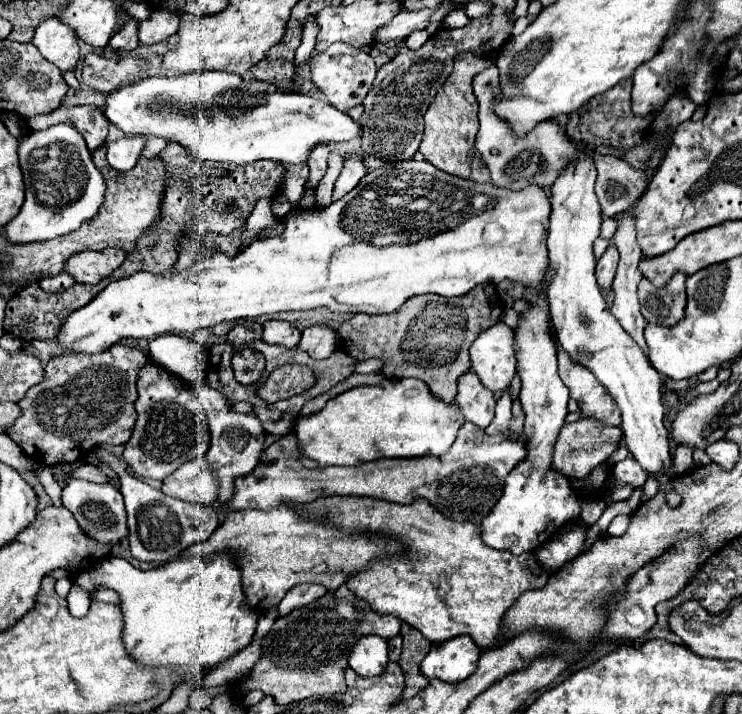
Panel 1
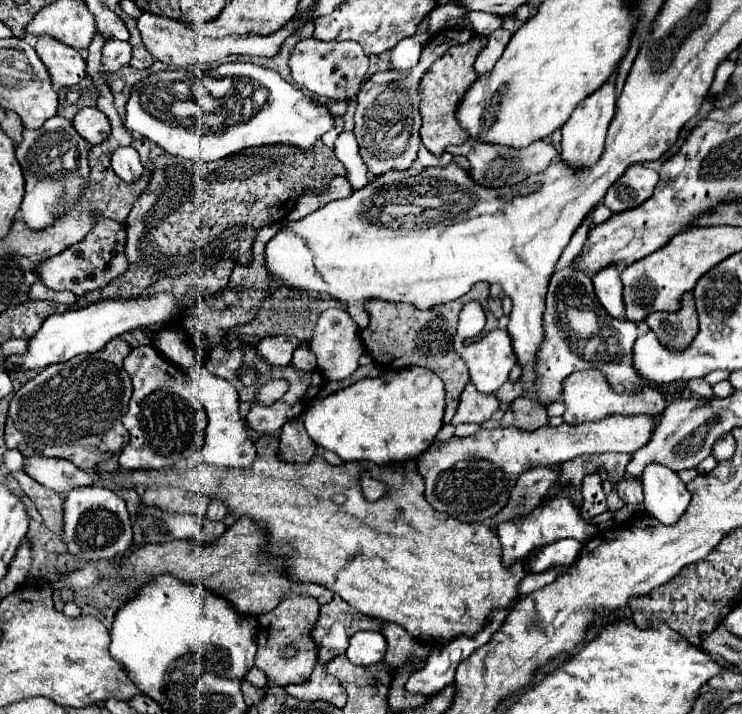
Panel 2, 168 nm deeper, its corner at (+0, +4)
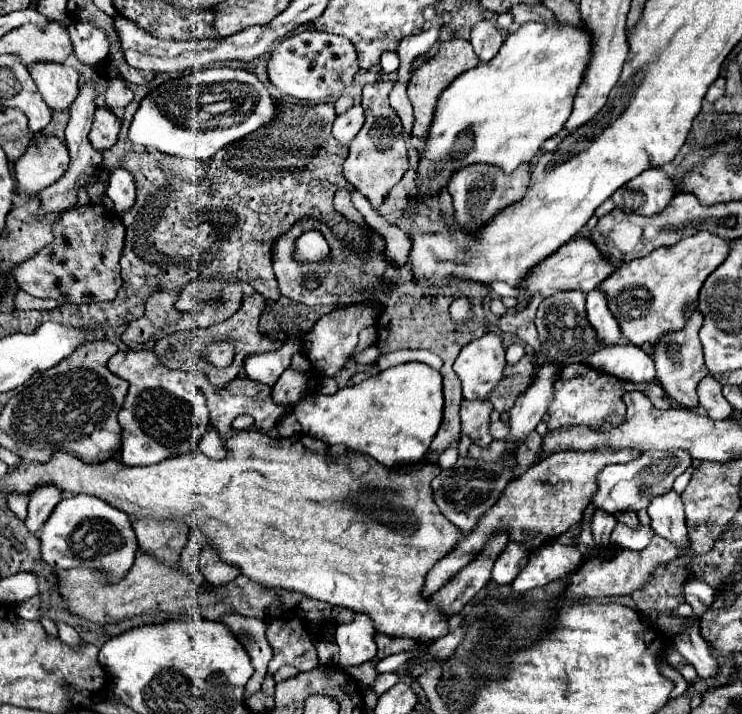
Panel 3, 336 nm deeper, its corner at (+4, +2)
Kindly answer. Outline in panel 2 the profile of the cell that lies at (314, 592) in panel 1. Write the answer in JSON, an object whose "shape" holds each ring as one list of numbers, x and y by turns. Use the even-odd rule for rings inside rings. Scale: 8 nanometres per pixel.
{"shape":[[286,596,272,612,258,618,258,652,256,652,256,666,266,672,266,676,276,686,286,684,302,684,310,678,314,662,316,662,316,646,308,638,308,632,312,630,312,624,318,618,320,602,312,596],[286,644,294,644,300,652,294,660,282,660,280,650]]}

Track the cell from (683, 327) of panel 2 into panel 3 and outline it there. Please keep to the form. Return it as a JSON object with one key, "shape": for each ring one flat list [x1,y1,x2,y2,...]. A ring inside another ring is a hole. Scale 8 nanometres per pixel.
{"shape":[[694,312,694,316,688,320,684,330,664,334,652,350,652,356,656,362,656,380,666,390,668,398,672,398,674,402,678,402,684,408,698,406,696,388,698,388,700,380,708,374,708,368,704,366,704,358,702,358,702,344,698,338,702,322,704,322,704,316,700,312]]}

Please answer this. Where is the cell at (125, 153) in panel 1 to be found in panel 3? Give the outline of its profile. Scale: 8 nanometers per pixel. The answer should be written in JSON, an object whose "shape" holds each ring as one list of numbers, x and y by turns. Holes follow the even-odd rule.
{"shape":[[116,168,110,174,110,186,108,186,108,198,114,202,114,210,118,214,128,212,134,206,134,198,136,198,136,186,134,186,134,178,130,172]]}

